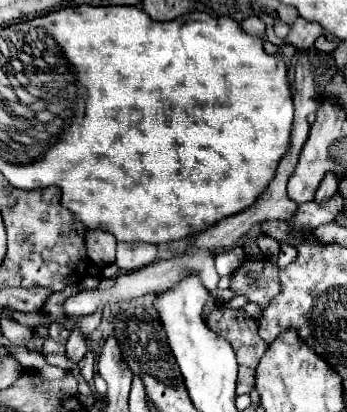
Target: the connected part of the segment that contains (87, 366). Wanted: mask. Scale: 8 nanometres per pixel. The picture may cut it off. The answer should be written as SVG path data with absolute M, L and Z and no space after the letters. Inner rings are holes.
M87 352L87 354L83 356L83 360L79 362L79 370L81 370L83 380L85 380L87 384L91 384L91 382L93 382L93 374L95 374L95 358L93 358L91 352Z

